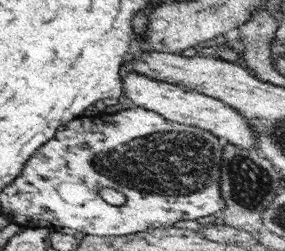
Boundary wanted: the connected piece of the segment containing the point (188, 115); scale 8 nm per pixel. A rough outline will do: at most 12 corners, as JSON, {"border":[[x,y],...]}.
{"border":[[137,73],[123,98],[244,150],[256,136],[222,100]]}

